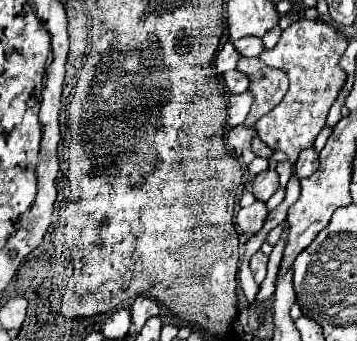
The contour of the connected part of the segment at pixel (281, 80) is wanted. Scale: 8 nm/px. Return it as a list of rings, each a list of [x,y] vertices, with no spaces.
[[[240,58],[238,70],[250,78],[250,92],[254,94],[254,104],[244,120],[244,126],[254,126],[258,118],[270,112],[288,92],[288,76],[284,70],[264,66],[258,58]]]

